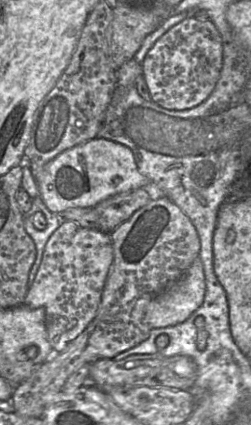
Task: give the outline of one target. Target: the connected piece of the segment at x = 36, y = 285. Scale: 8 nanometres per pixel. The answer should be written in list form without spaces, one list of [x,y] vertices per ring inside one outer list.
[[[65,221],[48,240],[23,305],[44,308],[47,337],[54,354],[63,352],[96,316],[112,261],[112,239],[103,231]]]

